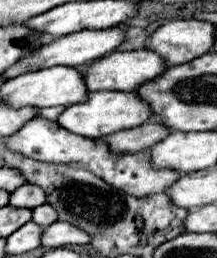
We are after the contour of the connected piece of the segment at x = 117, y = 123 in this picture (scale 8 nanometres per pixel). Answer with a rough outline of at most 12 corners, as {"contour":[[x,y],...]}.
{"contour":[[89,92],[65,130],[101,138],[151,118],[135,92]]}

